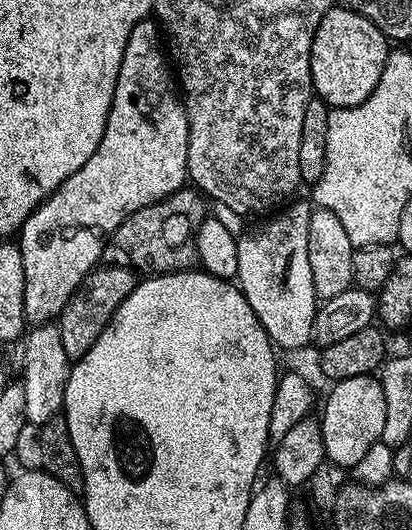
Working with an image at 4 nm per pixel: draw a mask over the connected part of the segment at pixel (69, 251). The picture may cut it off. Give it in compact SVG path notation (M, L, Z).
M151 19L142 21L133 27L129 43L125 43L117 87L105 123L105 135L97 151L89 155L89 163L85 163L81 171L73 171L73 175L69 175L69 179L65 179L65 183L53 191L53 195L46 197L31 212L17 234L21 263L25 267L25 315L32 326L46 325L58 318L65 303L69 303L69 295L73 295L85 275L89 275L100 264L107 238L113 230L121 227L125 218L133 215L133 211L141 211L141 207L149 207L184 188L188 180L188 147L187 110L177 92L177 81L165 52L160 26Z

